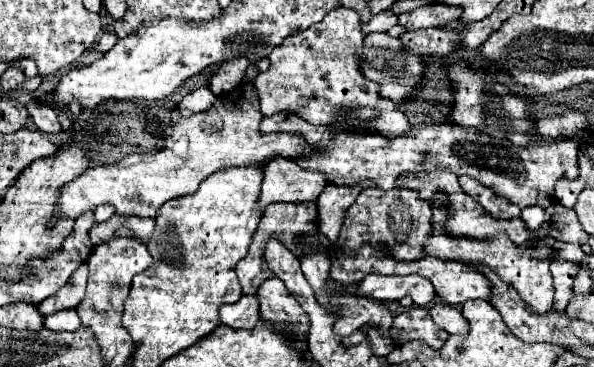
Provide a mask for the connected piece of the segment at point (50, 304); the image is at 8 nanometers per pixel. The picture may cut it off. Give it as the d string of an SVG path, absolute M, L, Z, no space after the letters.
M80 265L80 269L76 269L76 273L72 273L68 285L64 285L52 297L44 299L38 305L38 311L44 317L48 317L48 315L58 313L62 309L74 309L74 307L78 307L78 303L82 301L82 297L86 293L86 279L88 279L88 265Z

